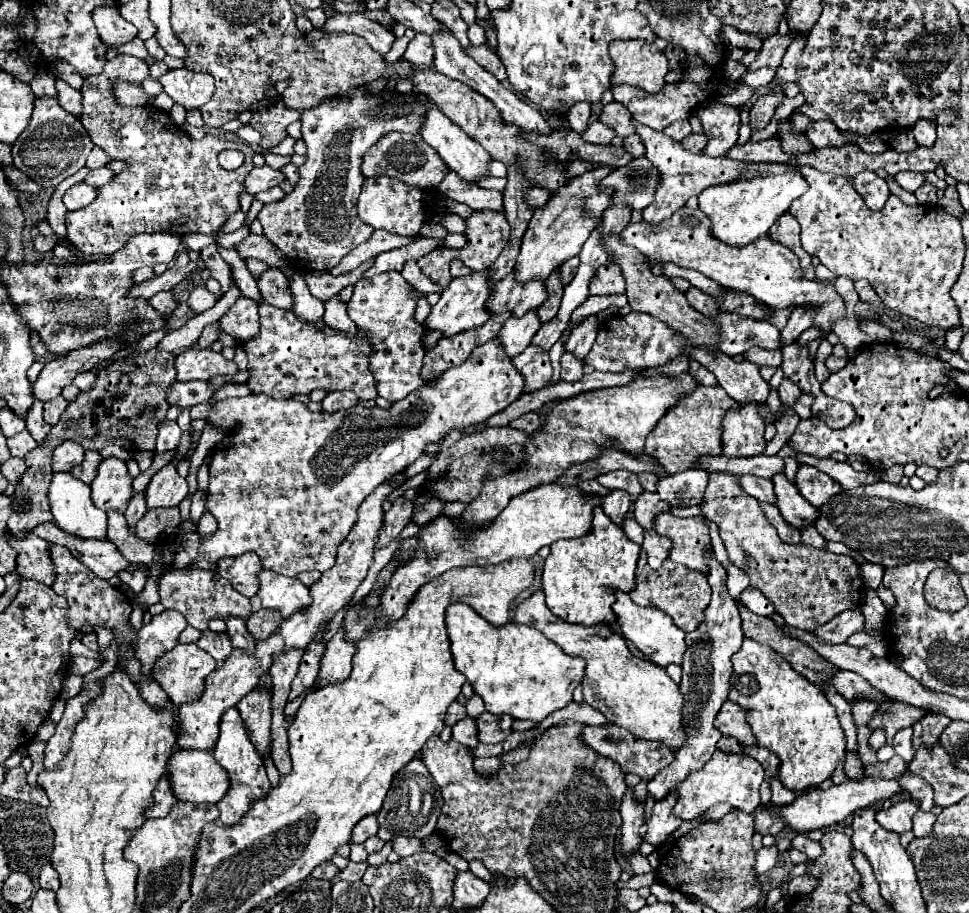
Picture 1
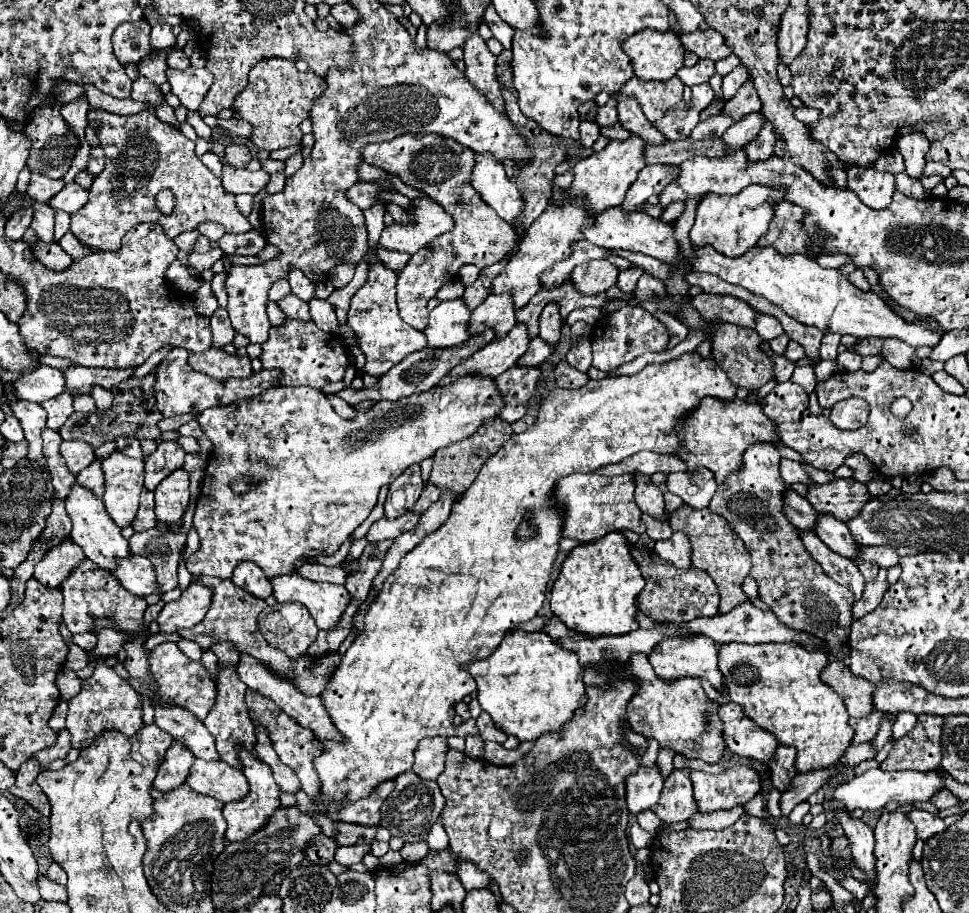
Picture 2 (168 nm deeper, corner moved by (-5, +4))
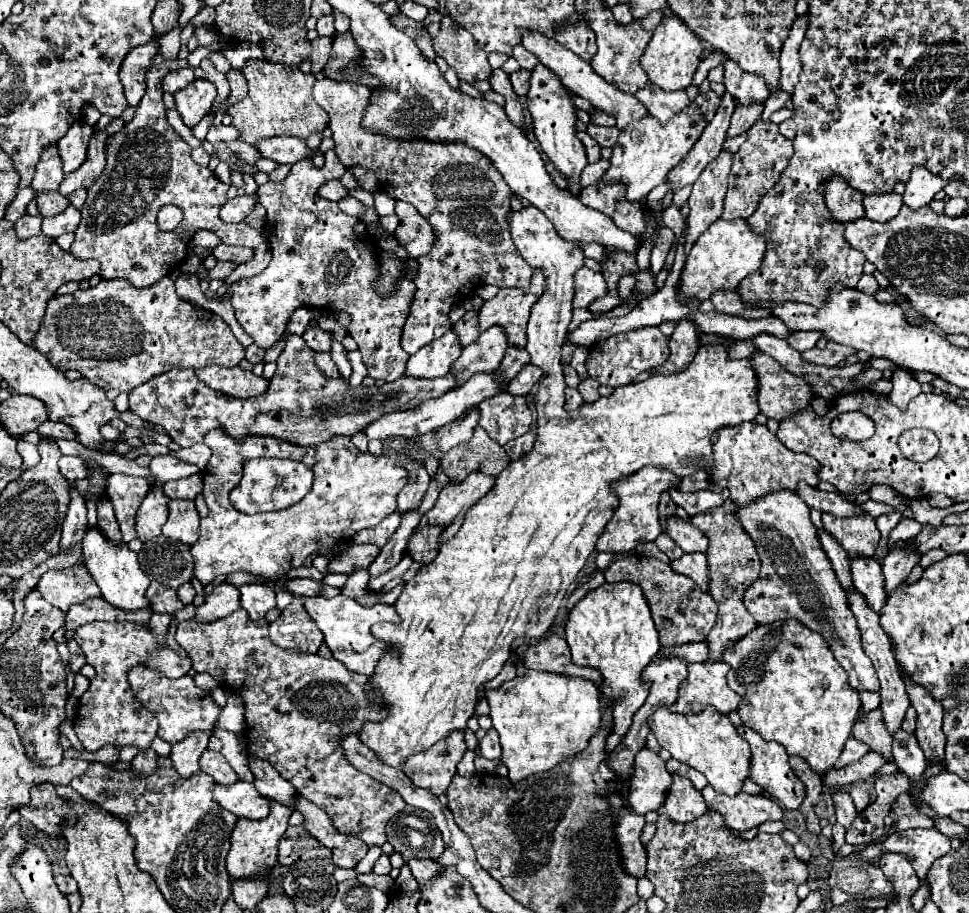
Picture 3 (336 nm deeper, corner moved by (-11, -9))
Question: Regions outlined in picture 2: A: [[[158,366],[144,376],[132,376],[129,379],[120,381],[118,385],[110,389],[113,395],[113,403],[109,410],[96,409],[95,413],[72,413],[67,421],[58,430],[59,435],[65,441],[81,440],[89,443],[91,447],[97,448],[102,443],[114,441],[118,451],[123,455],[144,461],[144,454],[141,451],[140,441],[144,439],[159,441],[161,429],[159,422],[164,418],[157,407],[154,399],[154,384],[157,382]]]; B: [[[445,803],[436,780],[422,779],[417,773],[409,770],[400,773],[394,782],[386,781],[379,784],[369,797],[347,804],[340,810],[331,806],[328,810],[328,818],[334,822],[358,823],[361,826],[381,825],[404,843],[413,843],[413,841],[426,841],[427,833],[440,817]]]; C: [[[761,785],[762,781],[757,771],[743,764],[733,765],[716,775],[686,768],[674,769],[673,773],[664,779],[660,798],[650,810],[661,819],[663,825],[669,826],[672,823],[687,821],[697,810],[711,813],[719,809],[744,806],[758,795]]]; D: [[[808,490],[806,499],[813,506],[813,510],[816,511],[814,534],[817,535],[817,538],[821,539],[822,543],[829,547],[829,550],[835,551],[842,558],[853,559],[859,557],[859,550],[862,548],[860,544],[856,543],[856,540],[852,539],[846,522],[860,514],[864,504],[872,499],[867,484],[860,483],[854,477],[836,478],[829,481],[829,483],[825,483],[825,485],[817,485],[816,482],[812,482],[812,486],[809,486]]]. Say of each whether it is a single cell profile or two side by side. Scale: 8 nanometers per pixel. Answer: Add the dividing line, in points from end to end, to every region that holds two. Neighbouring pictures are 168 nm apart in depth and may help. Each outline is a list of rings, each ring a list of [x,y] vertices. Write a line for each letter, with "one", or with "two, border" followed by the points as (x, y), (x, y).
A: two, border (113, 440), (117, 436), (124, 435), (136, 438), (139, 441)
B: two, border (394, 782), (393, 788), (379, 808), (380, 824)
C: two, border (690, 770), (689, 777), (692, 794), (698, 809)
D: two, border (816, 513), (831, 513), (845, 523)

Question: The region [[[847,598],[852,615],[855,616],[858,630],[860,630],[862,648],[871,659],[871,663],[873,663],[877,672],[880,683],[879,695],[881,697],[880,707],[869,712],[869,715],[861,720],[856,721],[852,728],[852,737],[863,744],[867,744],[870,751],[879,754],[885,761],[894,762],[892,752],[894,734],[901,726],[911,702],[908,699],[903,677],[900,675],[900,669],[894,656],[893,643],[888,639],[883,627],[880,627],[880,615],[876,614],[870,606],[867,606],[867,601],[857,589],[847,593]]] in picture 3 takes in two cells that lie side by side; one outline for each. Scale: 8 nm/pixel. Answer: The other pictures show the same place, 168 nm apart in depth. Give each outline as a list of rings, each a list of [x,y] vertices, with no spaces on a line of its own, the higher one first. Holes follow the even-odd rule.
[[[857,589],[847,593],[847,598],[852,615],[855,616],[858,630],[860,630],[862,648],[864,648],[864,652],[871,659],[871,663],[873,663],[873,667],[877,672],[880,683],[880,708],[885,727],[887,727],[887,731],[891,735],[894,735],[895,731],[898,731],[898,728],[901,726],[911,702],[908,699],[903,677],[900,675],[900,669],[894,656],[893,643],[888,639],[883,627],[880,627],[880,615],[876,614],[870,606],[867,606],[867,601]]]
[[[880,707],[856,721],[852,728],[852,737],[863,744],[867,744],[870,751],[879,754],[885,761],[894,762],[892,752],[894,735],[887,731]]]

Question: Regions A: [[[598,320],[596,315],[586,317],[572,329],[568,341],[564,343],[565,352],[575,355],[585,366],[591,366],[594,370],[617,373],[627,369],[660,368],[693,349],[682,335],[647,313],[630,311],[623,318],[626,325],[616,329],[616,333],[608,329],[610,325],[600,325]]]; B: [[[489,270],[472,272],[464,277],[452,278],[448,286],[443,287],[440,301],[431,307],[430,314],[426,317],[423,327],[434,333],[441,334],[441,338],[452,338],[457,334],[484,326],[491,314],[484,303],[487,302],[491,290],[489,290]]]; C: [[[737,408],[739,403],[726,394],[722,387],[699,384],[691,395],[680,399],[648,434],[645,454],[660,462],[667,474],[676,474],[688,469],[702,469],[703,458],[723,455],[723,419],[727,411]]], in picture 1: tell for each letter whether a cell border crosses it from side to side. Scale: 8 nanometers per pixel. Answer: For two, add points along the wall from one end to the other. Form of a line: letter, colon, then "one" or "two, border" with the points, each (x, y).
A: two, border (600, 325), (592, 343), (584, 361)
B: one
C: one

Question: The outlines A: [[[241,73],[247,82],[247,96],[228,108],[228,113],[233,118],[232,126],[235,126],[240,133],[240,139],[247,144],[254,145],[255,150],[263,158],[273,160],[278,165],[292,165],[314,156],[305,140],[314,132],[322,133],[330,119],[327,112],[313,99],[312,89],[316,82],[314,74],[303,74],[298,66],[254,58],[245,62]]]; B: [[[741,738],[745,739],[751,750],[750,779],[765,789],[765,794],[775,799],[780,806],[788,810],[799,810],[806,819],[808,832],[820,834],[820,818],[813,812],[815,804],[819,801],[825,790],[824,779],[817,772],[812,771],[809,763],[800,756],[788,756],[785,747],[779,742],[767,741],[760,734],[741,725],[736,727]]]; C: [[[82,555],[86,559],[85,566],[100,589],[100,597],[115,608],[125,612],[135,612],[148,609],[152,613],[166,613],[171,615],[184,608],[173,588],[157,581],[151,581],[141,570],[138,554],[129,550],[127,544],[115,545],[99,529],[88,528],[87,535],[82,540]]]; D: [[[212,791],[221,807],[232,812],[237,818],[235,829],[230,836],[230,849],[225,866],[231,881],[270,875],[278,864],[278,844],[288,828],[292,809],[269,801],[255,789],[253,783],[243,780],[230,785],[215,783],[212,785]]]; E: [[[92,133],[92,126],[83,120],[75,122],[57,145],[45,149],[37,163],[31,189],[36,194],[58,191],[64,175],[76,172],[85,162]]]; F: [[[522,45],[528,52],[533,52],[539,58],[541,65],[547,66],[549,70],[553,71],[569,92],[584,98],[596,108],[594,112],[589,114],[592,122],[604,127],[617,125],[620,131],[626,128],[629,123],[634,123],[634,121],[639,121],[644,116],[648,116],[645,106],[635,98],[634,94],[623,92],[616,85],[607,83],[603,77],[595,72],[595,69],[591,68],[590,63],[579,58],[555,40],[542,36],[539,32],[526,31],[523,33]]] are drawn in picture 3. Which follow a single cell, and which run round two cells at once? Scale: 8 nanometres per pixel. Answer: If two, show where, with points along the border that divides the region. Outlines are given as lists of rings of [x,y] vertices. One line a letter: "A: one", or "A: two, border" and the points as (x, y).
A: two, border (304, 140), (294, 135), (270, 135), (258, 139), (253, 144)
B: two, border (789, 757), (788, 761), (792, 770), (805, 788), (805, 794), (798, 809)
C: two, border (152, 581), (145, 593), (149, 601), (149, 609)
D: two, border (270, 801), (270, 811), (262, 819), (253, 820), (245, 817), (237, 819)
E: two, border (57, 145), (57, 153), (64, 174)
F: two, border (596, 110), (602, 110), (610, 114), (616, 124)

